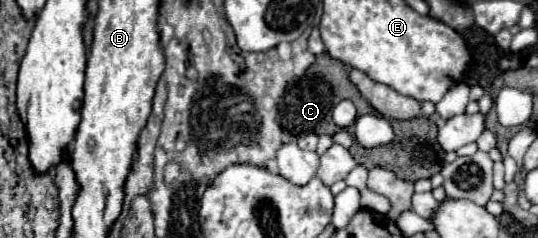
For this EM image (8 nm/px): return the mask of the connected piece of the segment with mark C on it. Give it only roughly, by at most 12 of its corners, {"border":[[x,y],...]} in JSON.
{"border":[[318,55],[286,89],[280,123],[294,137],[334,135],[332,107],[376,113],[348,79],[350,65]]}

